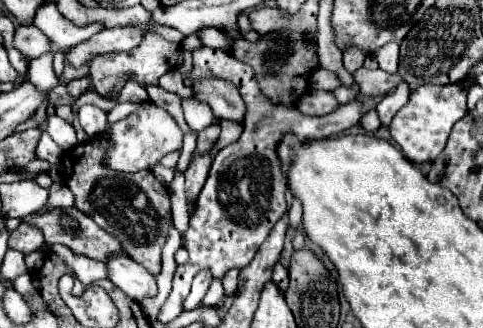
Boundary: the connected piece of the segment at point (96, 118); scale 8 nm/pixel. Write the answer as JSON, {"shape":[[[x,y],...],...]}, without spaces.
{"shape":[[[83,105],[79,109],[79,123],[89,137],[99,137],[107,129],[107,115],[95,105]]]}

